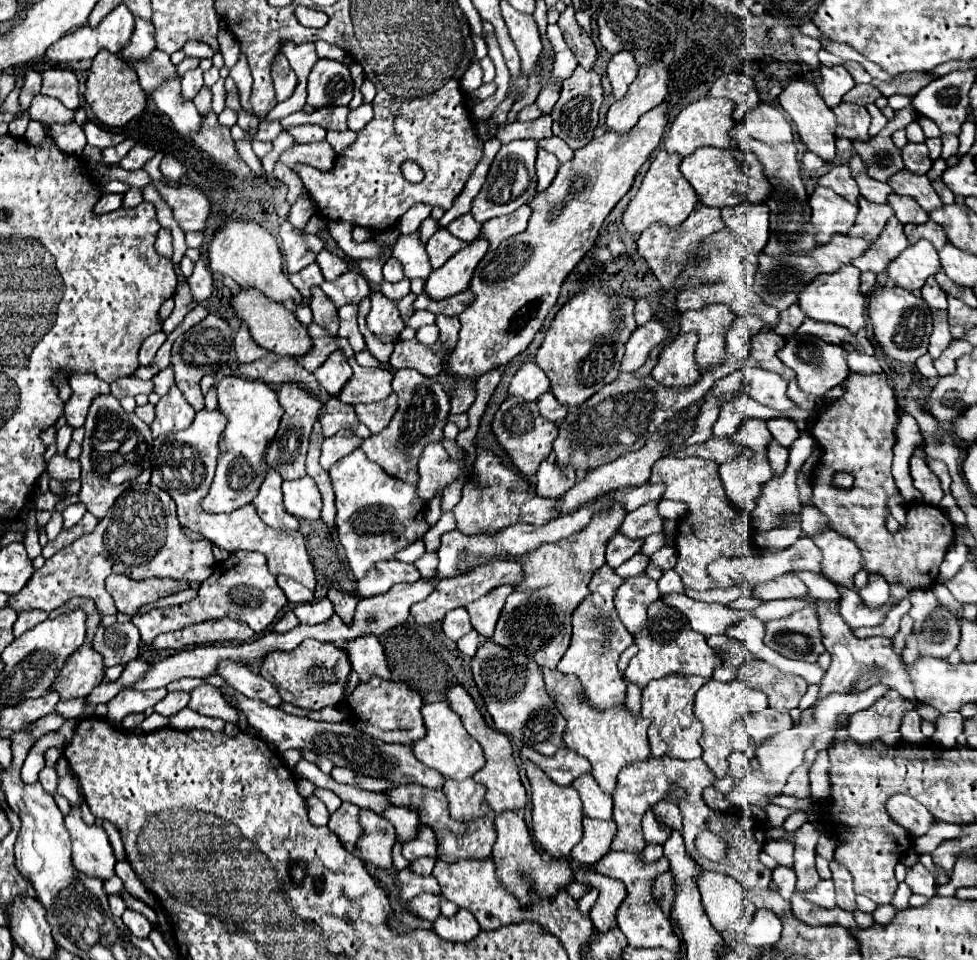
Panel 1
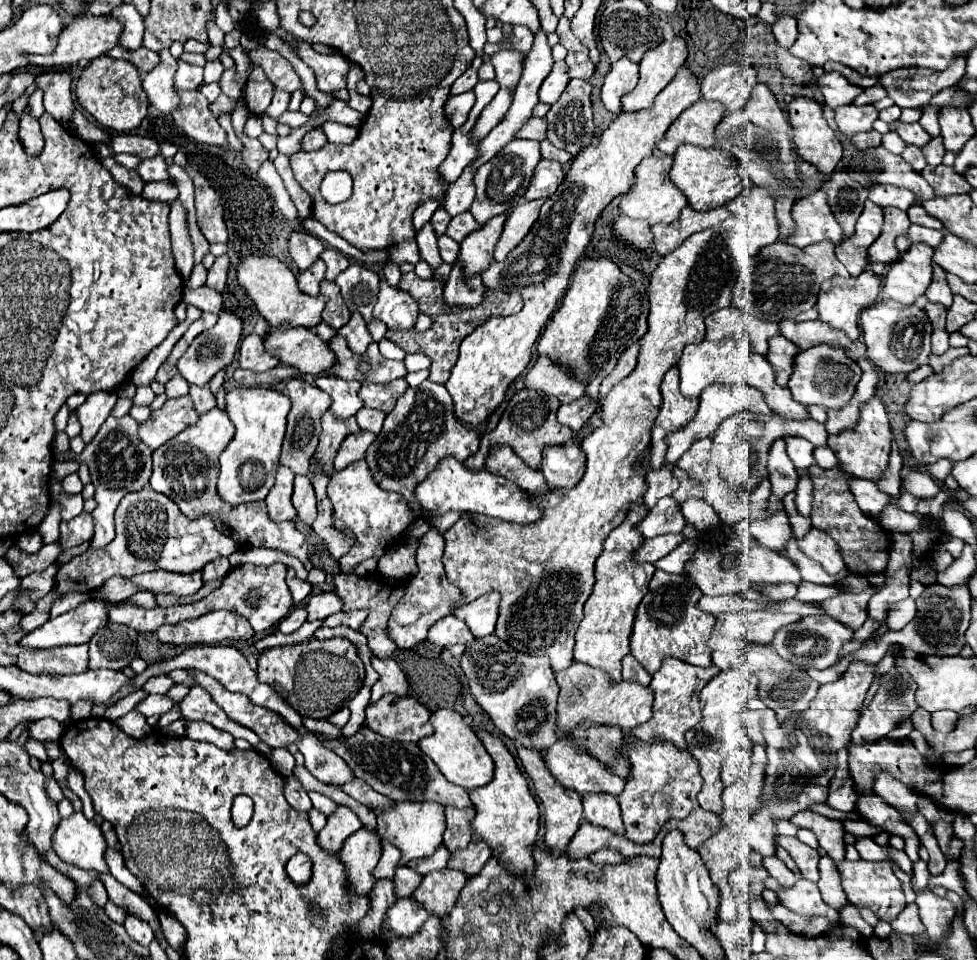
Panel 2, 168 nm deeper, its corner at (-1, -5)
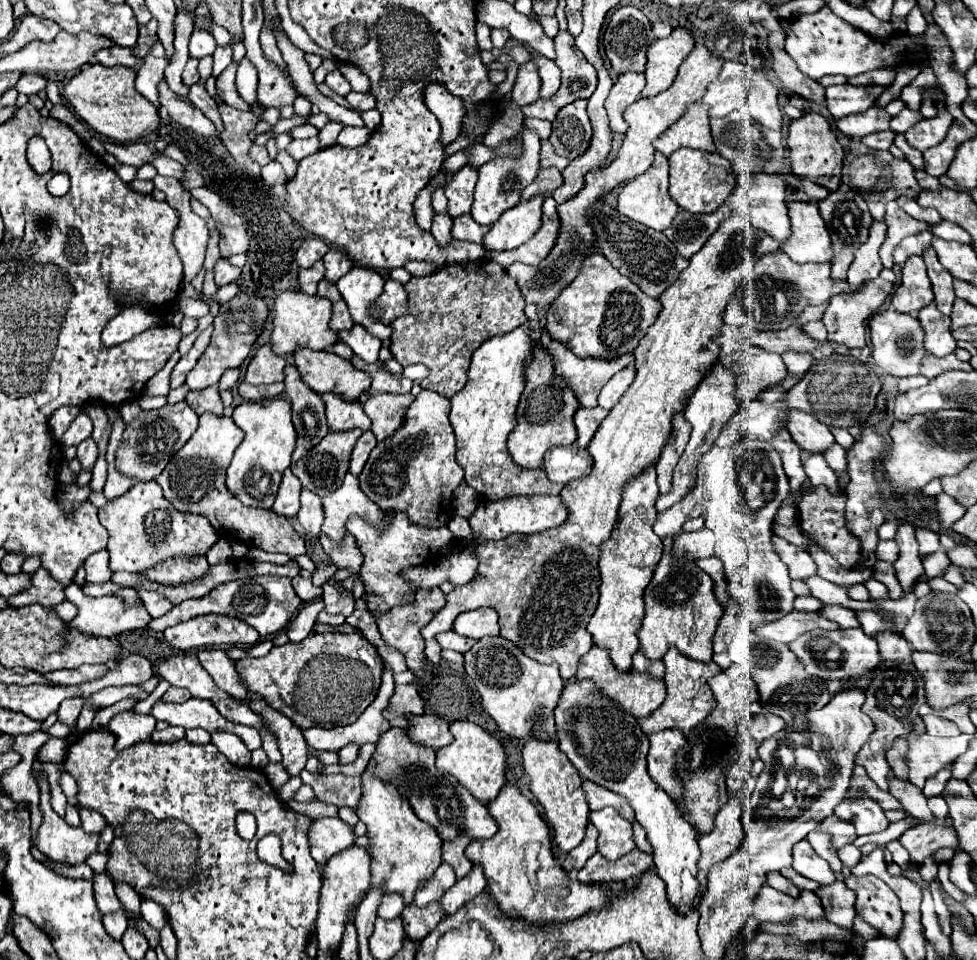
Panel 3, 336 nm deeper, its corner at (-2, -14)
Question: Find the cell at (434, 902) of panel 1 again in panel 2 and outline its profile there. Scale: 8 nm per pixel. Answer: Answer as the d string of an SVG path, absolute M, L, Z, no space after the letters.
M400 898L392 904L384 918L384 928L396 936L412 936L420 930L428 912L420 908L412 898Z

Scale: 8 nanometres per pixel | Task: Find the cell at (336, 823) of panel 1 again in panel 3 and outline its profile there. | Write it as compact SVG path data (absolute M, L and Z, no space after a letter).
M339 817L315 819L313 827L309 829L311 857L319 865L325 865L333 855L349 849L353 843L355 843L353 827L341 821Z

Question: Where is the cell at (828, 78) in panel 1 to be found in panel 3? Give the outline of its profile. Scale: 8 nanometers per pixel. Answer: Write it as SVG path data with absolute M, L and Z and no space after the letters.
M847 83L827 87L827 109L837 121L845 115L867 111L881 93L881 87L853 87Z

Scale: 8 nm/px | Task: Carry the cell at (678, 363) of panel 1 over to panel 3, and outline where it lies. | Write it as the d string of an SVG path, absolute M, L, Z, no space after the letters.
M683 411L675 413L673 415L671 435L669 435L667 443L663 445L661 457L659 457L657 465L655 465L655 469L657 469L657 485L659 485L661 493L671 489L671 475L673 475L673 469L675 469L681 453L685 451L685 445L689 441L689 433L691 433L691 427L689 427L687 419L683 417Z

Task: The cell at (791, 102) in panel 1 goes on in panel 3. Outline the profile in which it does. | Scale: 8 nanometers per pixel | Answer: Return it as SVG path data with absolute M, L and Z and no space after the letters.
M809 111L809 113L803 113L799 119L793 119L789 125L787 147L789 147L791 171L795 175L807 177L817 185L827 187L829 191L835 191L841 185L841 167L843 167L845 153L825 117Z

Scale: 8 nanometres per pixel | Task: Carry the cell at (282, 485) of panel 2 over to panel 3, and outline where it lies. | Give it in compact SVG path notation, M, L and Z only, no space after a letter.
M287 469L283 473L283 481L279 485L273 511L283 517L295 517L299 513L299 491L301 491L299 479L291 473L291 469Z

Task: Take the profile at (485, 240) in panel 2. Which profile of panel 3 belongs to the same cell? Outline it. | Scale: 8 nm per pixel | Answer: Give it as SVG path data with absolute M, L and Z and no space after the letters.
M543 195L529 201L521 201L517 207L505 211L501 219L491 225L491 231L483 237L485 251L509 251L525 243L541 225Z

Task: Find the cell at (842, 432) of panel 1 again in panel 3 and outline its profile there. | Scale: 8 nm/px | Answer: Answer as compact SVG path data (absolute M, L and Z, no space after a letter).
M809 487L805 495L801 497L797 509L799 509L799 525L805 529L811 539L823 547L829 555L833 555L843 567L851 569L861 563L861 543L859 539L847 529L845 523L845 503L847 503L847 493L831 493L827 487Z

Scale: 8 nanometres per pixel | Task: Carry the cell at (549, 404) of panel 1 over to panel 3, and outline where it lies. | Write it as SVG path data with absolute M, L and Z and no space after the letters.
M579 407L573 421L575 421L575 427L577 427L577 445L579 447L587 447L589 441L593 439L595 431L599 429L601 421L607 417L609 411L601 409L601 407L593 407L593 409L585 409L585 407Z

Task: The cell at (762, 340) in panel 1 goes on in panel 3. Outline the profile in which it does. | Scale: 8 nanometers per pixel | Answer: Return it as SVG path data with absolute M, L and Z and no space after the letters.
M795 351L783 353L783 361L787 365L787 377L783 379L781 387L785 389L791 389L795 383L799 383L805 371L809 371L809 367L815 363L811 353L795 353Z

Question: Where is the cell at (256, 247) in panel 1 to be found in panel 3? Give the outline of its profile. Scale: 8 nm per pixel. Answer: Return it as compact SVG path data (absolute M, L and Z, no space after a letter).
M299 291L279 293L273 301L273 333L271 333L271 349L277 355L289 357L295 349L309 347L315 351L323 351L337 341L337 333L329 329L331 319L331 303L323 297L309 297Z

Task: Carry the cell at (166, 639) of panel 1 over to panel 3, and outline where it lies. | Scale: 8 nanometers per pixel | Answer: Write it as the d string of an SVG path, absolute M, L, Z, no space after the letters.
M225 615L193 617L175 627L167 627L163 635L167 643L179 651L193 651L201 647L249 647L259 641L253 627Z

